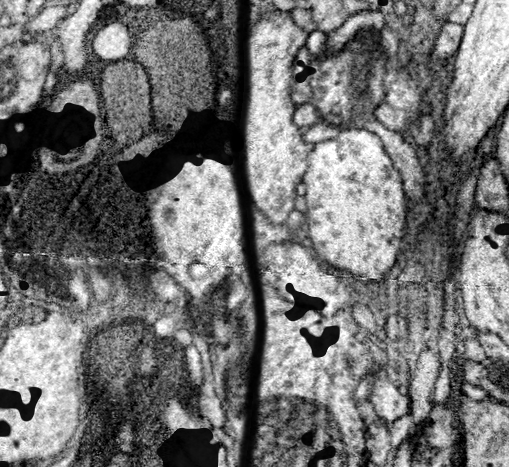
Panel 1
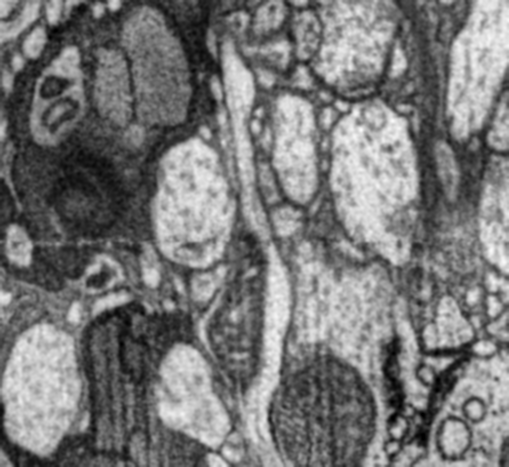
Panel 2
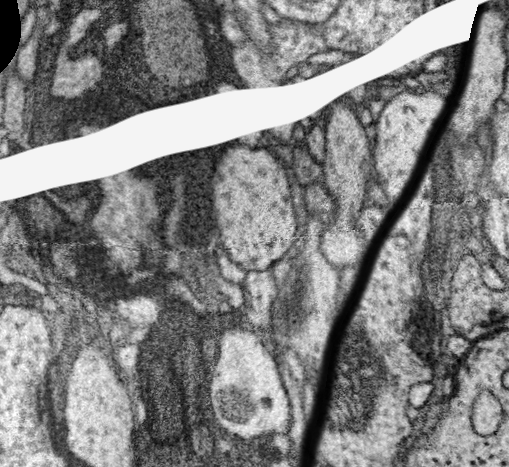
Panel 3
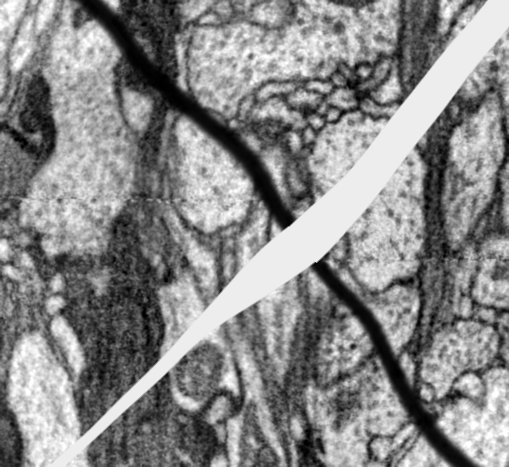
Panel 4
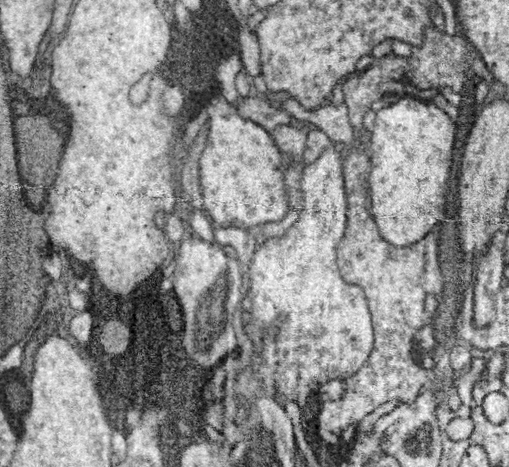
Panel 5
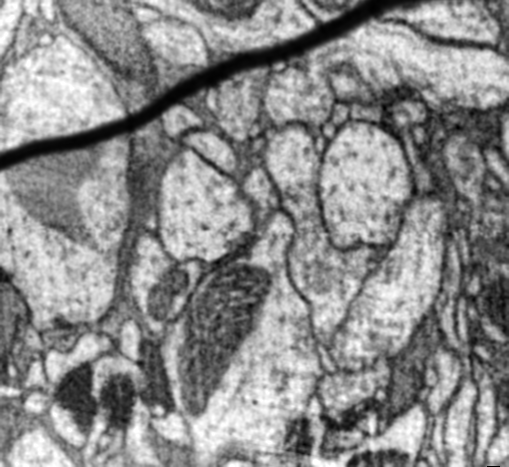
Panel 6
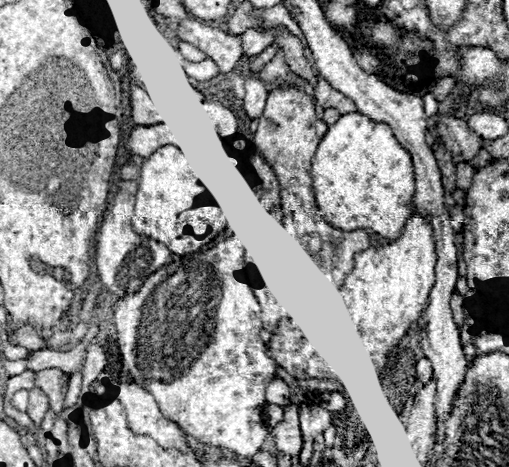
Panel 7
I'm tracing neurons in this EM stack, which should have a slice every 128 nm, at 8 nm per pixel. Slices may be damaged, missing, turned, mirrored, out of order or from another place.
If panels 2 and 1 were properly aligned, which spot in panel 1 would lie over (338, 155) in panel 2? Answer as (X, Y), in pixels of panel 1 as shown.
(317, 188)

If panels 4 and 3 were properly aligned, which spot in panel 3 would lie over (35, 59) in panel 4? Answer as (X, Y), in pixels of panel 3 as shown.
(31, 75)

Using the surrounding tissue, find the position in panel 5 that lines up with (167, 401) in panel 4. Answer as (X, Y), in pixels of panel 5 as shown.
(176, 378)

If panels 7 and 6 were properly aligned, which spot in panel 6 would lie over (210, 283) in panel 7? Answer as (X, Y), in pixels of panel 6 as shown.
(248, 289)

